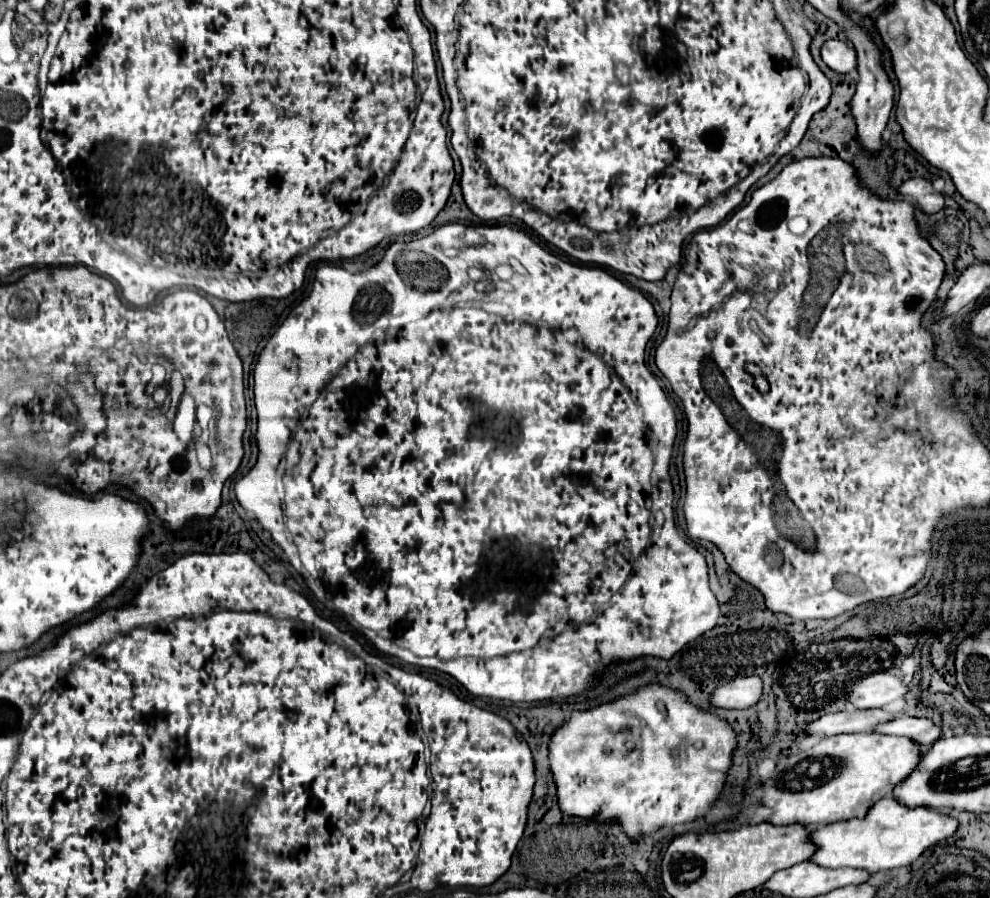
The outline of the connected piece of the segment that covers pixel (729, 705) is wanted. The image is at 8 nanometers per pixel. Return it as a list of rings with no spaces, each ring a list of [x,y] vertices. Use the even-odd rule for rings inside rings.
[[[736,677],[724,687],[718,687],[712,693],[712,705],[724,709],[746,709],[760,701],[762,697],[762,677]]]

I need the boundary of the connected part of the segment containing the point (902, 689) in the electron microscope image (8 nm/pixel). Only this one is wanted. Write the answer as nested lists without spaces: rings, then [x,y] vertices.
[[[876,673],[860,681],[848,695],[848,701],[856,709],[884,707],[896,699],[902,699],[908,691],[908,685],[902,677],[890,673]]]

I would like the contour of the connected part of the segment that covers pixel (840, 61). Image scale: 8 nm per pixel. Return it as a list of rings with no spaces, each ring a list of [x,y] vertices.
[[[826,41],[822,47],[822,59],[830,69],[838,73],[850,73],[852,69],[856,69],[856,51],[846,41]]]

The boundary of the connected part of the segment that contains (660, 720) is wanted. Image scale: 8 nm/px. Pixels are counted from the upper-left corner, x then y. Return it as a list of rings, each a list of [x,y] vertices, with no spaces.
[[[658,683],[620,695],[614,703],[574,711],[572,717],[554,731],[548,745],[550,771],[560,811],[568,817],[596,817],[608,825],[618,823],[634,845],[640,837],[660,829],[702,819],[724,791],[736,739],[738,735],[726,719],[692,705],[682,691]]]

